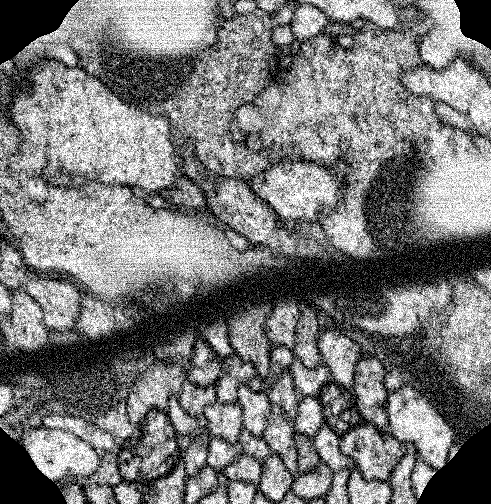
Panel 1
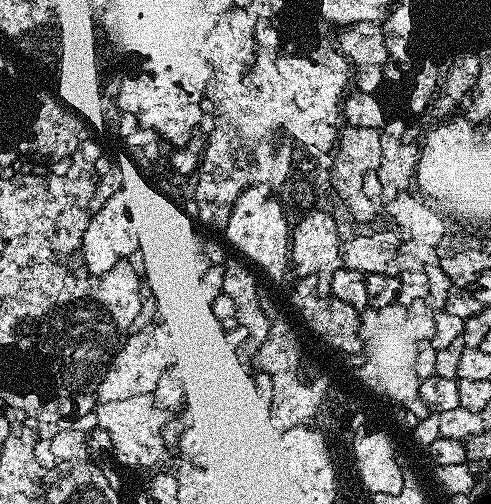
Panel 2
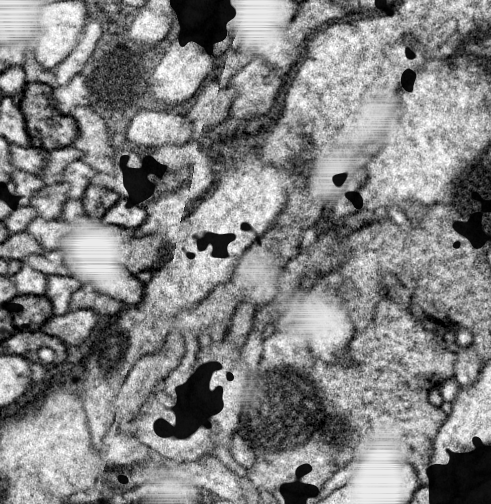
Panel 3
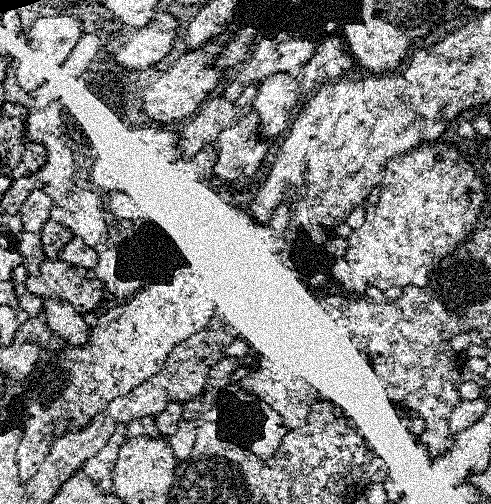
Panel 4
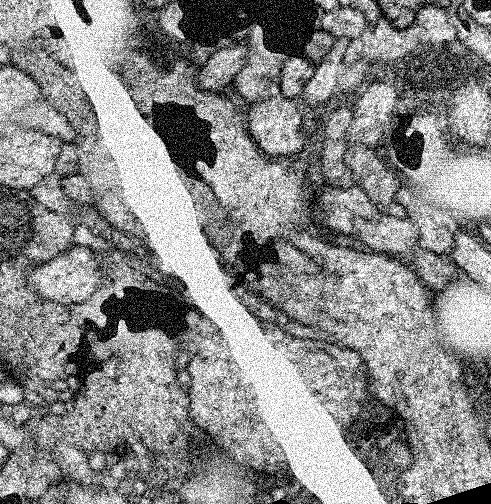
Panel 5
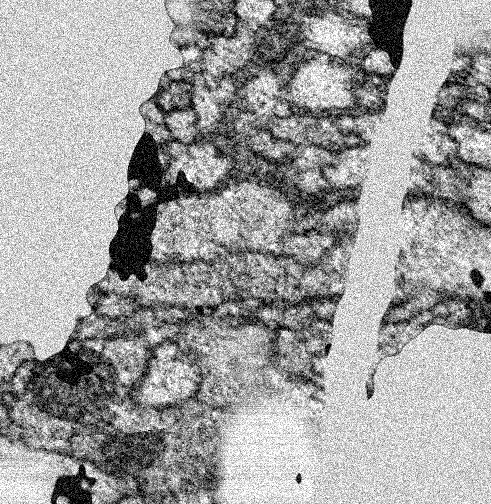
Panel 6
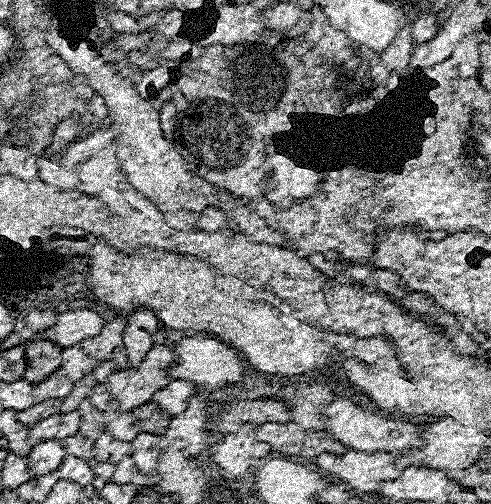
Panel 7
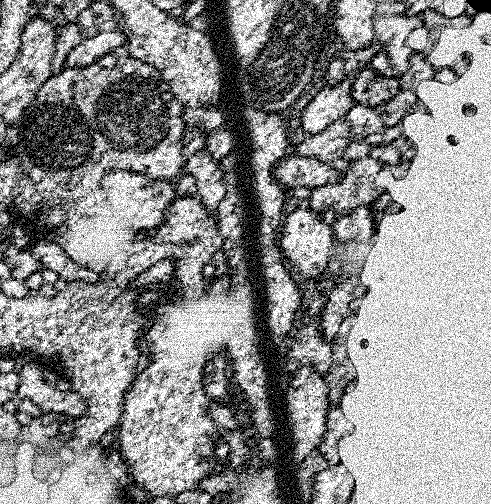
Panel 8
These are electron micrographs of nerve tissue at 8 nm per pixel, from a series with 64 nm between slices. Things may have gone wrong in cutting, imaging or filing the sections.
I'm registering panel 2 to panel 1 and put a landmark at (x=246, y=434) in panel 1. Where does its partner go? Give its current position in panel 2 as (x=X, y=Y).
(x=418, y=346)

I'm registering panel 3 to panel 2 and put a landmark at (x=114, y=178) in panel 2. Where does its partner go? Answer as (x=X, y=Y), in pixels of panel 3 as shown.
(x=368, y=277)

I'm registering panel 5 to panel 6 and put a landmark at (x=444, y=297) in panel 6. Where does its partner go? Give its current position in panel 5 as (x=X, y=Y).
(x=345, y=344)

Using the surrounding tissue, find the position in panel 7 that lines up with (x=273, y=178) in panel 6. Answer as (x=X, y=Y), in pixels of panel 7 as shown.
(x=286, y=383)

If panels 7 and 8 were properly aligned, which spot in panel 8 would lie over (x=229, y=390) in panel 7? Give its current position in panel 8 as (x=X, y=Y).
(x=327, y=276)

